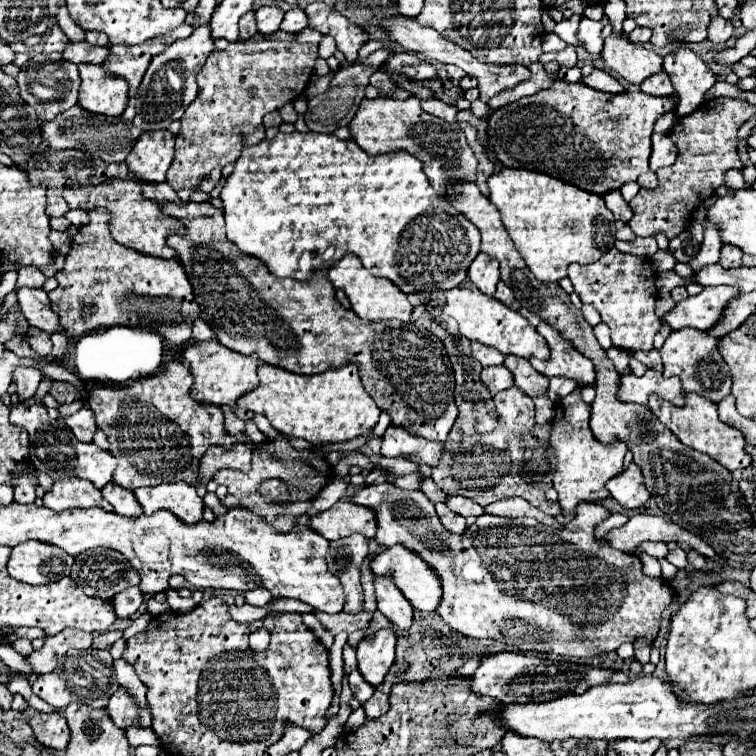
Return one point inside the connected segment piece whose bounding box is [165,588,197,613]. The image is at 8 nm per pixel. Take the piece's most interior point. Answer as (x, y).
(178, 604)

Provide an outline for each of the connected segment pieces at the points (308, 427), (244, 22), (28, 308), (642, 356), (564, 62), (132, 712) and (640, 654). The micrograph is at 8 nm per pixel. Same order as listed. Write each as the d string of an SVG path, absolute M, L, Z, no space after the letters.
M262 363L258 367L258 377L258 387L250 393L244 393L238 399L238 405L254 413L262 413L272 427L284 435L300 437L314 445L340 443L362 433L370 433L378 423L380 409L364 391L358 377L358 367L354 363L308 377Z
M250 11L250 13L240 17L240 37L248 39L248 37L252 37L256 33L258 33L258 27L254 25L254 13Z
M20 287L16 291L18 305L22 315L32 327L38 327L46 333L58 331L58 315L50 307L50 299L42 289L32 287Z
M652 349L648 353L644 351L634 351L634 357L638 361L642 361L648 369L656 369L656 371L662 371L662 361L660 361L660 351L658 349Z
M568 45L566 49L558 51L558 53L542 53L540 55L540 63L550 63L556 61L560 67L576 67L578 59L576 59L576 47Z
M118 687L118 691L110 697L106 711L112 717L114 725L120 729L140 727L140 707L138 707L134 695L130 695L128 689L124 689L124 687Z
M634 641L634 659L638 659L644 665L644 663L648 663L648 657L650 657L650 643Z

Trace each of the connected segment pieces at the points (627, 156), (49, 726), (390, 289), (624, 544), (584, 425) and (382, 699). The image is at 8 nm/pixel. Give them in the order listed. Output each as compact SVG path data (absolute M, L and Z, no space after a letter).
M558 79L550 89L496 109L488 117L488 143L504 167L540 171L596 195L620 189L626 181L636 181L640 187L654 189L658 179L656 173L648 167L652 127L656 119L668 111L674 111L674 107L674 97L650 97L642 91L604 93L590 89L584 83L566 83Z
M60 711L34 713L28 723L30 723L38 743L52 747L52 749L66 749L66 745L70 741L70 731L68 731L66 719Z
M352 253L342 257L340 261L336 261L330 269L328 269L328 279L332 281L334 289L342 289L346 293L346 297L352 303L352 311L364 319L364 321L384 321L384 319L400 319L402 323L410 321L410 313L412 313L412 305L408 301L408 297L392 283L386 281L382 277L374 277L370 275L362 261L358 261L358 257L354 257Z
M646 513L632 515L624 527L612 529L610 533L606 533L604 541L608 541L610 545L614 545L624 553L634 553L636 545L642 541L664 541L664 543L676 541L676 543L686 543L688 547L696 549L706 557L712 557L712 559L718 557L714 549L708 543L698 541L694 533L686 533L686 529L682 529L680 525L674 525L672 521L666 521L664 517L646 515Z
M576 387L570 395L556 403L556 415L552 421L550 445L556 451L554 489L558 491L558 503L566 513L574 513L574 507L580 501L598 501L610 495L604 485L610 477L622 471L622 461L628 450L618 439L610 445L596 441L588 427L588 411L590 407L580 399L580 389Z
M374 691L374 695L370 697L370 701L366 701L366 705L362 705L364 707L364 711L366 711L366 717L370 717L370 719L376 719L376 717L380 717L380 715L384 715L386 711L388 711L388 707L390 707L390 703L388 703L388 695L384 695L382 691Z

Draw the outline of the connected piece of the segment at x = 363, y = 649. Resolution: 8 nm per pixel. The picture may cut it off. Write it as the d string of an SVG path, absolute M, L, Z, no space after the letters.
M380 629L358 643L358 669L370 685L376 687L378 683L382 683L384 675L394 663L394 647L396 633L392 629Z

